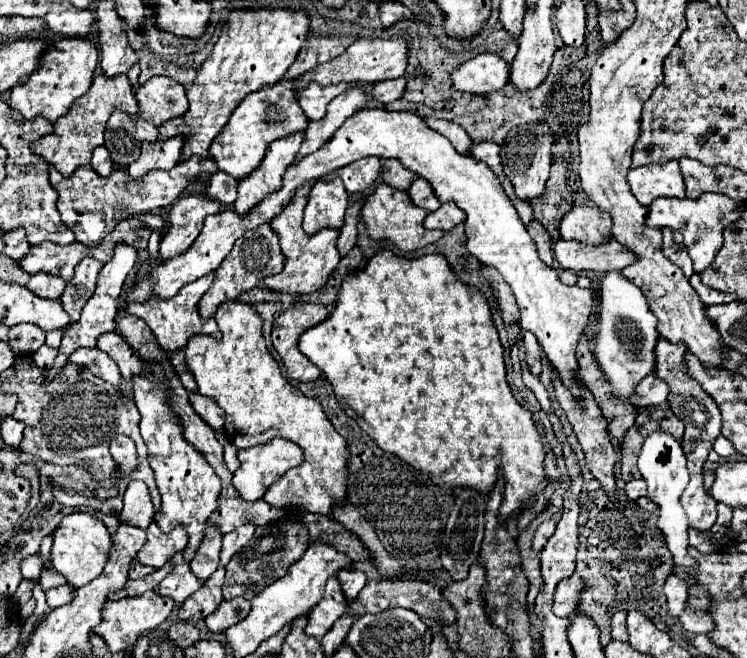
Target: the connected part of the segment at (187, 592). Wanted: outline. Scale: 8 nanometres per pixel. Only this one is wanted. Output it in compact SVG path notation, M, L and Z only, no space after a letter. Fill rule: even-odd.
M182 554L174 556L174 558L172 558L172 564L174 564L174 568L172 568L170 574L160 582L160 586L158 586L156 592L158 592L160 596L172 598L176 604L182 604L188 596L192 596L192 594L202 586L202 582L192 574L190 564L184 562Z

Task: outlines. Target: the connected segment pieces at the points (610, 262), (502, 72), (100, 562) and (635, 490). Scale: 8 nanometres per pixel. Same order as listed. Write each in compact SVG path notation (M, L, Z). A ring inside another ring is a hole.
M556 240L554 242L554 256L558 264L566 270L590 270L590 272L612 272L622 270L632 264L634 254L626 252L618 242L608 240L602 246L584 246L578 242Z
M478 54L462 64L454 74L454 88L476 96L486 96L500 90L510 80L510 64L496 54Z
M72 512L62 518L52 538L54 538L52 540L52 564L60 574L66 576L68 584L78 588L78 586L86 586L96 576L100 576L106 564L106 552L110 550L110 532L106 530L102 520L98 520L90 512Z
M642 478L640 480L630 480L630 482L626 482L624 492L626 492L628 500L638 500L640 496L646 496L646 482Z

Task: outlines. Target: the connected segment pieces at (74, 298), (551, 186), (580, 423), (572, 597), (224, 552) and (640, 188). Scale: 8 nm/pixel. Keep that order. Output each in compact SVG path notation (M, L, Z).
M82 260L82 264L78 264L78 268L76 268L74 278L70 280L70 284L66 284L66 290L60 298L60 302L72 320L80 318L84 304L94 294L96 278L98 278L100 270L102 270L100 260Z
M562 160L552 162L550 178L546 182L546 190L532 202L534 218L546 228L550 238L560 238L558 231L563 216L572 208L572 196L566 186L568 164Z
M558 378L554 380L554 388L556 388L556 398L562 406L562 410L566 412L576 436L578 436L578 442L586 454L586 464L590 468L590 472L594 474L594 478L600 482L602 490L606 492L608 500L618 504L618 496L616 496L616 478L614 478L614 464L616 464L616 452L614 452L614 446L610 442L610 438L606 436L606 420L600 412L600 408L596 406L596 402L592 400L592 394L586 392L586 408L582 408L582 404L574 404L574 398L570 396L570 392L566 392L566 388L562 388L562 384L558 384Z
M574 574L570 580L562 580L554 594L554 614L556 616L572 616L578 608L580 592L584 590L584 580Z
M236 528L234 532L226 534L222 538L222 550L220 550L220 566L226 566L230 562L230 558L246 544L246 538L244 538L244 530Z
M678 160L634 168L628 172L628 182L632 186L634 196L644 206L650 206L650 202L660 196L686 198Z

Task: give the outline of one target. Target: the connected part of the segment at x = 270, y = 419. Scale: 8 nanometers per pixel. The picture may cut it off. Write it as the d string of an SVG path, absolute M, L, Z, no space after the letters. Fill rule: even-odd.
M222 304L216 312L222 340L210 336L194 336L186 346L186 364L194 374L198 392L212 398L224 412L224 434L236 448L268 444L274 438L294 442L304 452L304 462L288 470L274 486L268 488L264 500L272 506L298 506L306 512L332 514L334 504L346 500L348 446L334 430L318 400L304 396L280 372L280 366L268 352L262 336L262 318L246 304Z

